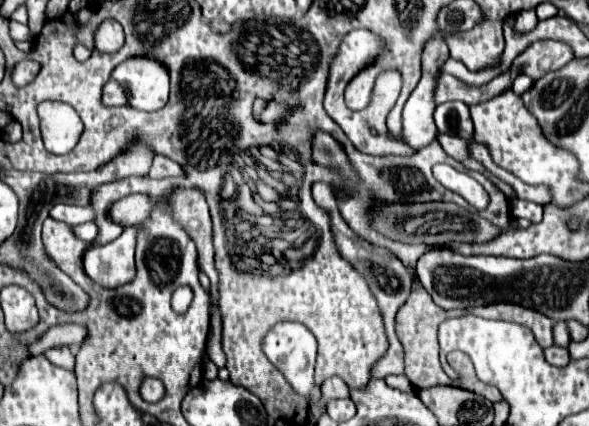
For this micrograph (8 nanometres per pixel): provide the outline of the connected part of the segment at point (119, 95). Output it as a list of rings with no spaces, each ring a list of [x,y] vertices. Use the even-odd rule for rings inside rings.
[[[109,80],[109,82],[103,86],[101,104],[103,104],[103,106],[125,106],[125,104],[127,104],[127,98],[125,98],[123,86],[117,86],[117,82]]]

